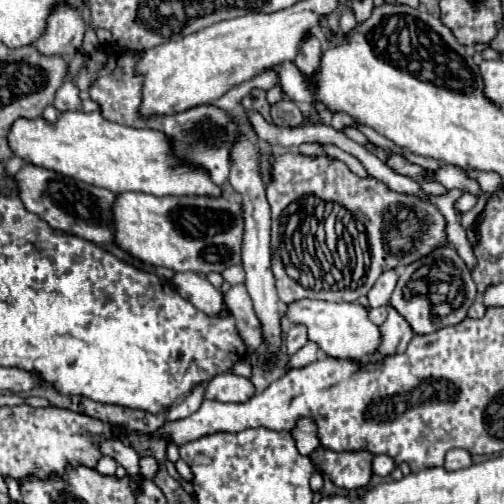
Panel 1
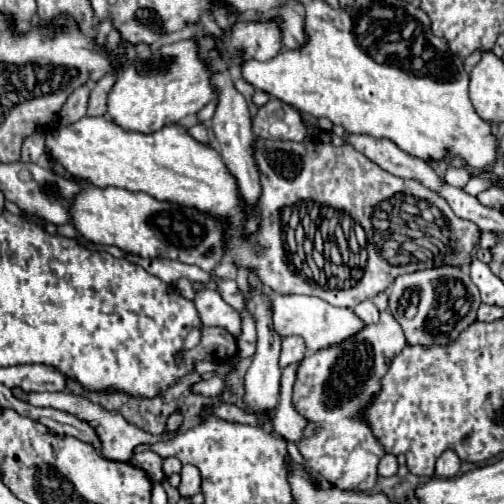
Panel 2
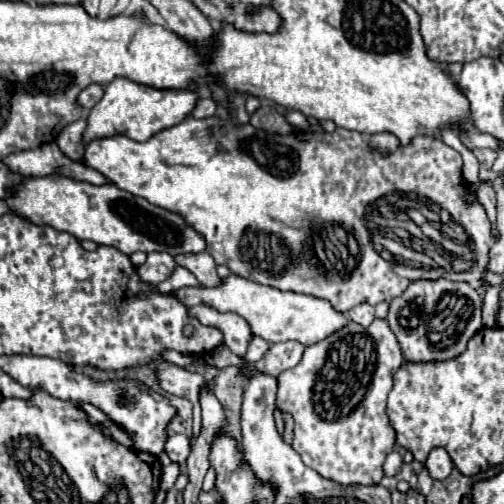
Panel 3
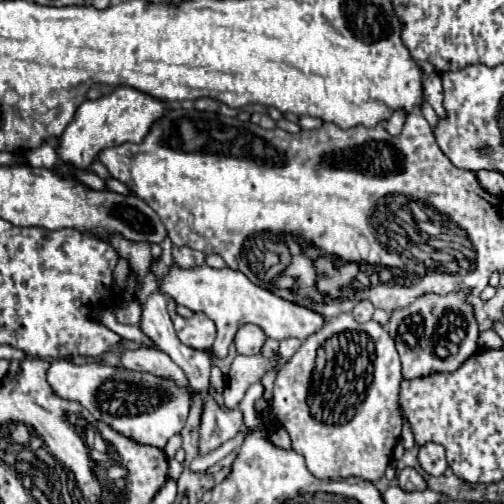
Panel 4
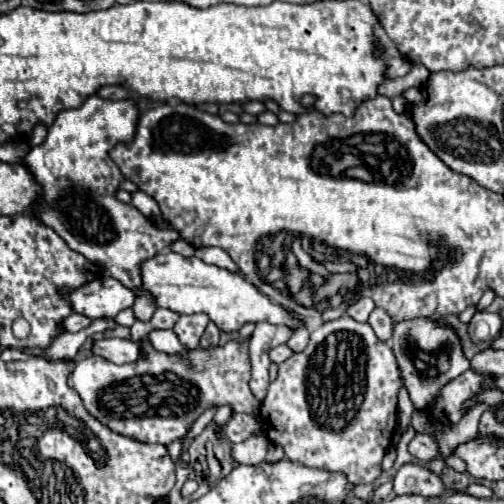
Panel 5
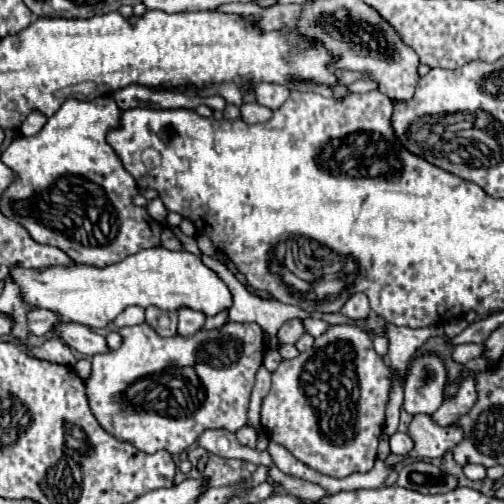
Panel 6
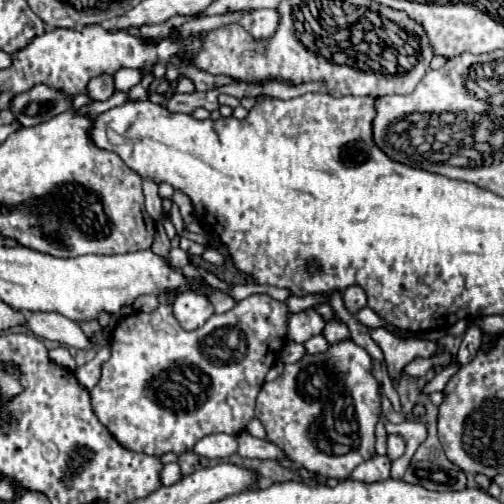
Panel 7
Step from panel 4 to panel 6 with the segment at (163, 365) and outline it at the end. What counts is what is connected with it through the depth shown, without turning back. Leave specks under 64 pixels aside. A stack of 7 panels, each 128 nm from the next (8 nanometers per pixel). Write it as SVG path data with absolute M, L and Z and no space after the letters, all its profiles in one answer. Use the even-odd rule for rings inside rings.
M58 324L56 332L70 348L86 354L86 356L96 356L96 354L108 354L110 348L106 344L106 338L92 332L88 326L82 324Z

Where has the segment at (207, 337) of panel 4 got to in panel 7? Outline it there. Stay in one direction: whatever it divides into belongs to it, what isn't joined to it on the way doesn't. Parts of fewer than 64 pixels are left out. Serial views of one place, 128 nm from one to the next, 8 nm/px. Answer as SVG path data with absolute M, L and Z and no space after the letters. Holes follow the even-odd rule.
M194 292L180 294L174 300L172 308L174 308L174 318L178 320L178 324L184 330L200 328L214 314L214 308L212 308L210 300L200 296L200 294L194 294Z

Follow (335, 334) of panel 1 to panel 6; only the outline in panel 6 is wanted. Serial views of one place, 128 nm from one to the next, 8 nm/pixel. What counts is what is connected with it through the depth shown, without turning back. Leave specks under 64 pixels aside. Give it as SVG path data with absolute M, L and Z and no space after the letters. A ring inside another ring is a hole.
M164 246L140 250L138 254L106 268L74 264L70 268L52 266L38 272L16 266L12 270L12 278L20 284L24 300L34 308L52 310L64 320L90 328L108 326L128 306L158 306L168 312L192 308L204 312L206 316L216 316L232 306L232 292L226 282L210 270L200 256L186 250L172 252Z

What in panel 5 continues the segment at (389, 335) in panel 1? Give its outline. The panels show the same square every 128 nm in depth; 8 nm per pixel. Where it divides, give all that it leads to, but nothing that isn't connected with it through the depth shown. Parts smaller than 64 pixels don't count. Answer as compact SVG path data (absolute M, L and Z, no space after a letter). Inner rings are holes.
M340 316L310 332L306 350L292 354L278 366L278 378L268 386L268 394L260 408L260 426L272 442L284 446L286 458L292 462L308 468L324 468L328 472L344 472L352 484L370 484L382 474L382 458L396 432L396 402L400 388L402 380L392 348L376 340L370 324Z

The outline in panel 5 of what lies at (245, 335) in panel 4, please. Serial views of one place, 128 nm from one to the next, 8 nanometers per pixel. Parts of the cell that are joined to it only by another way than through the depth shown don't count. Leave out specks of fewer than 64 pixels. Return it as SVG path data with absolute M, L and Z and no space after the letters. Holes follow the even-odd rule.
M268 322L256 324L250 340L248 340L248 352L252 362L252 378L250 388L258 400L264 400L266 388L268 388L268 352L274 346L286 344L292 336L292 330L286 326L274 326Z

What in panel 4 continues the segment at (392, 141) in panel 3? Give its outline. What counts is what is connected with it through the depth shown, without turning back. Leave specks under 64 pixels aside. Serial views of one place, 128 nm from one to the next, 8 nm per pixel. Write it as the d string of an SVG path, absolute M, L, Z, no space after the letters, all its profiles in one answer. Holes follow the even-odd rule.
M402 110L394 112L392 118L384 124L384 128L388 128L388 132L392 132L392 136L398 136L398 134L400 134L400 128L404 126L404 120L406 120L404 116L406 116L406 114L404 114Z

